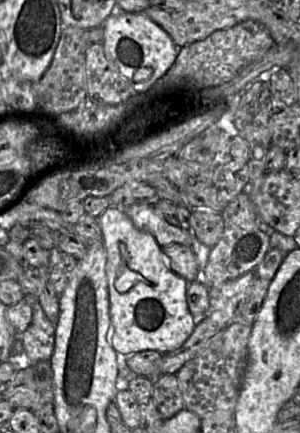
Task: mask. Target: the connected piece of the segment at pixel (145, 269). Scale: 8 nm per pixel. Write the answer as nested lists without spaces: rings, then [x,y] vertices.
[[[109,206],[95,219],[102,232],[107,252],[106,274],[109,292],[111,320],[111,346],[123,354],[135,354],[144,350],[168,353],[179,348],[195,328],[193,315],[186,301],[188,282],[176,275],[165,262],[165,255],[154,236],[136,228],[123,207]]]

